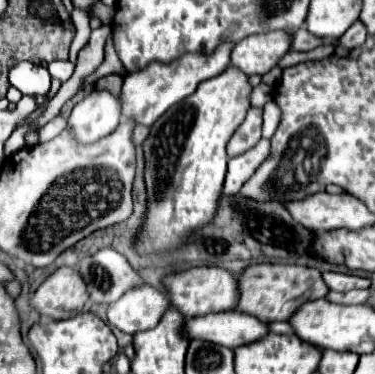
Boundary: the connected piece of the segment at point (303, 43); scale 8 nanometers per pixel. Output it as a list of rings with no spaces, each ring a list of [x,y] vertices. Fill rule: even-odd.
[[[305,27],[291,33],[291,49],[293,51],[311,51],[317,45],[323,45],[323,41],[317,41],[317,37],[309,35],[309,31]]]

